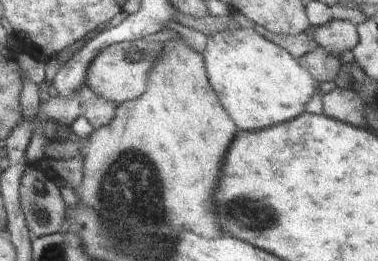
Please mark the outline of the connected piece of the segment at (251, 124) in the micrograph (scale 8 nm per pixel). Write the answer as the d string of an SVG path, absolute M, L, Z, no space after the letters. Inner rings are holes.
M234 28L217 32L207 39L202 53L207 77L231 121L243 131L257 131L291 121L305 111L317 86L286 49L261 37L253 28Z

